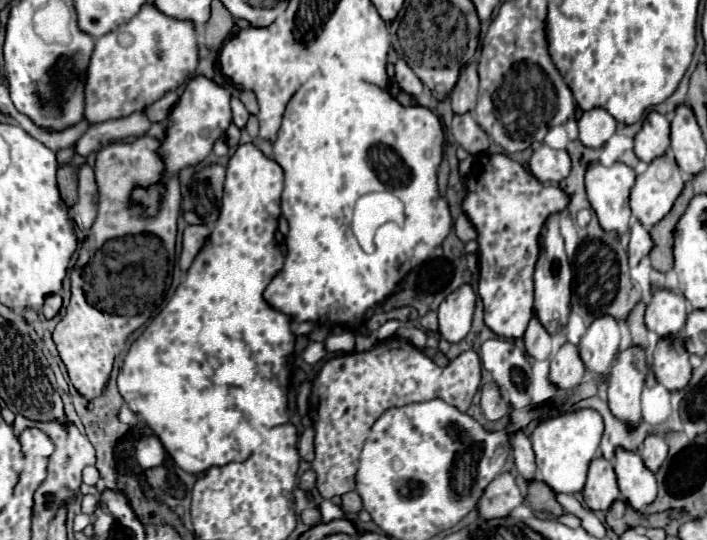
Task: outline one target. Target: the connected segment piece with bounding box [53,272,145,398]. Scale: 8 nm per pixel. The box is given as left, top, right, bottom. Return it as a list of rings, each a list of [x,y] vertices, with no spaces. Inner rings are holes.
[[[73,272],[73,276],[71,276],[71,300],[67,306],[67,314],[55,326],[53,340],[55,340],[57,350],[61,352],[61,358],[67,366],[67,372],[69,372],[73,386],[85,398],[97,398],[109,380],[109,374],[113,368],[113,358],[125,348],[129,334],[135,328],[139,328],[145,320],[141,316],[127,318],[127,316],[115,316],[115,314],[99,312],[97,308],[87,304],[85,294],[81,290],[81,284],[83,284],[83,280],[81,280],[79,272]]]

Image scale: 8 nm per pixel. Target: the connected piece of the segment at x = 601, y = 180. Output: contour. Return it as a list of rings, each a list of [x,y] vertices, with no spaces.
[[[599,162],[589,164],[589,168],[585,172],[587,198],[593,206],[593,210],[597,212],[597,218],[599,218],[599,224],[603,230],[615,230],[617,234],[623,234],[629,230],[629,216],[631,216],[629,192],[631,192],[633,184],[635,184],[635,172],[633,172],[633,168],[629,168],[623,162],[615,162],[609,168],[601,166]]]

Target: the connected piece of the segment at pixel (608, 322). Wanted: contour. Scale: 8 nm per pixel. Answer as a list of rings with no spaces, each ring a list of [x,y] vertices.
[[[599,316],[579,342],[581,360],[587,370],[603,372],[613,364],[619,350],[619,322],[613,316]]]

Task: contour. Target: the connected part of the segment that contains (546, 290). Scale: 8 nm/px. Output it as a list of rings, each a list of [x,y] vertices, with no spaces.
[[[551,214],[545,220],[545,226],[539,236],[541,252],[535,266],[535,312],[541,324],[553,334],[561,324],[565,324],[569,314],[569,296],[571,296],[571,268],[563,248],[563,236],[559,234],[559,214]]]

